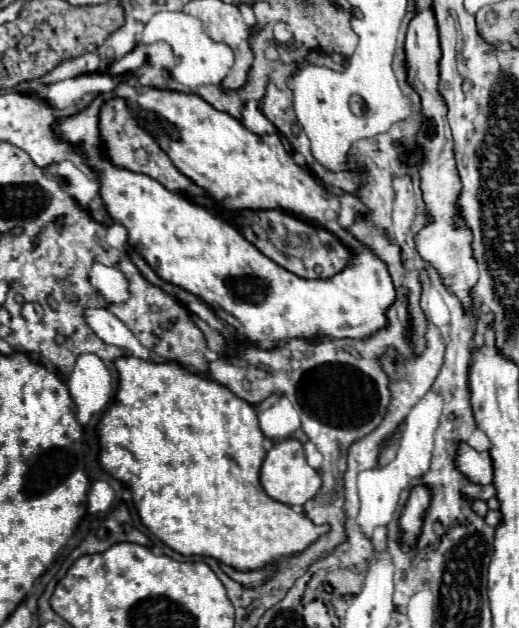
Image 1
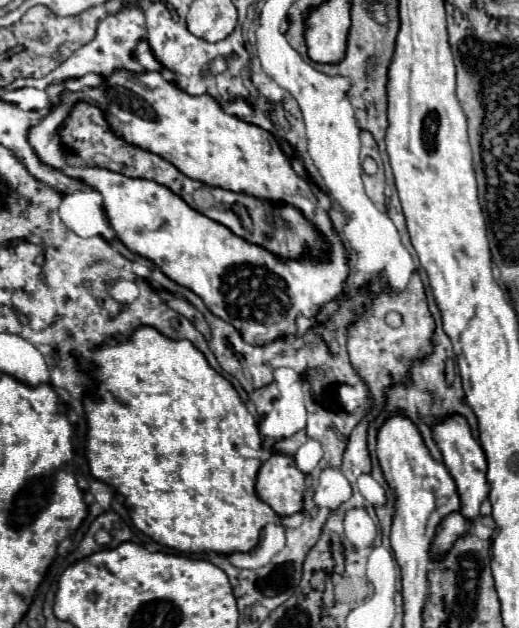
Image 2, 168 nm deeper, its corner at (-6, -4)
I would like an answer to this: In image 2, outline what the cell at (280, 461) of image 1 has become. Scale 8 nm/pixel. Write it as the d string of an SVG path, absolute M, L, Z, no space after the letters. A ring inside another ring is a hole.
M273 453L257 473L255 491L279 517L289 517L303 509L305 473L297 469L293 457Z

